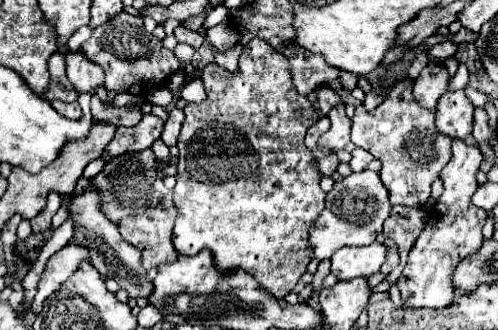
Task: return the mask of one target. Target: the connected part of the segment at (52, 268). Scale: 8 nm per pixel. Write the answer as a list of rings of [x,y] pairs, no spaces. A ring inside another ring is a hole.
[[[66,245],[62,247],[58,253],[54,253],[48,263],[46,263],[46,269],[38,281],[38,291],[32,299],[32,307],[30,311],[32,313],[40,313],[42,311],[42,303],[44,299],[58,291],[62,281],[66,281],[66,277],[70,277],[70,273],[74,273],[74,269],[78,267],[80,261],[86,261],[88,259],[88,253],[86,249],[82,249],[80,245]]]

